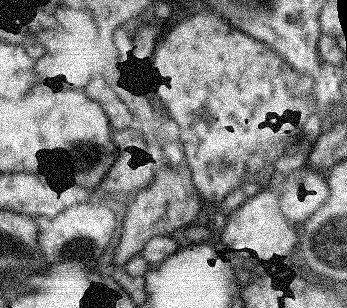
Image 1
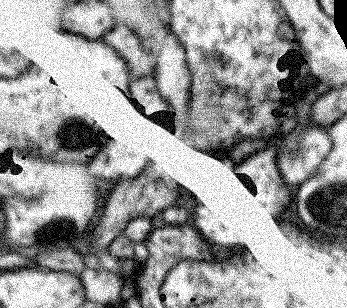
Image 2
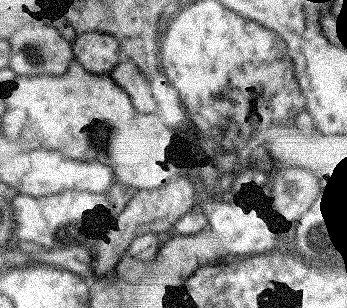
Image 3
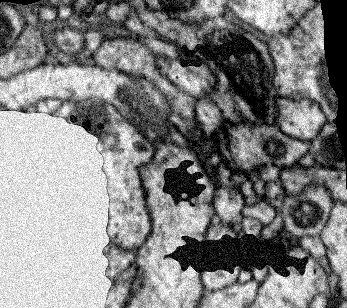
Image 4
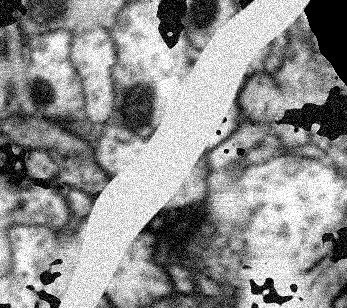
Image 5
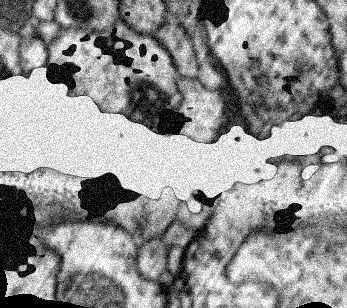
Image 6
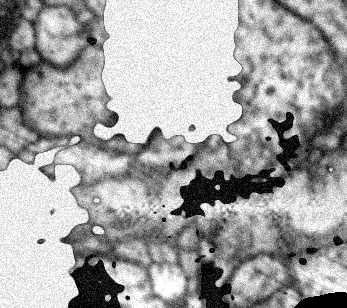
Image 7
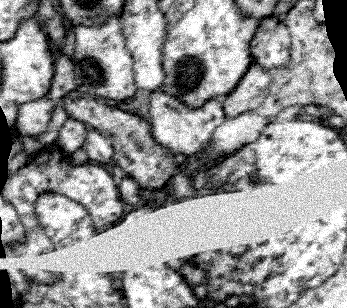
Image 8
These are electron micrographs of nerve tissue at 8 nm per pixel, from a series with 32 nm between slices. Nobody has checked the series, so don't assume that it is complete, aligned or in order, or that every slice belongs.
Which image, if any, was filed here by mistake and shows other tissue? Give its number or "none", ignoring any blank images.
4

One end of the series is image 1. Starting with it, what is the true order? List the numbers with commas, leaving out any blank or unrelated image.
1, 7, 2, 8, 3, 6, 5

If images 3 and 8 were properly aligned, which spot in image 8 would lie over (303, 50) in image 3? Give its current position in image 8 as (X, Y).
(331, 290)

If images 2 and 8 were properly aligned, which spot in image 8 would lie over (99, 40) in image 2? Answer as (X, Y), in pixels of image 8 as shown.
(250, 54)

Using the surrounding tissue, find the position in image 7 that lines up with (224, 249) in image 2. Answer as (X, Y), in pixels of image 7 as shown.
(298, 240)

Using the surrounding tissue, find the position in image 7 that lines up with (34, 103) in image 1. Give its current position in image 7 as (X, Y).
(76, 66)

